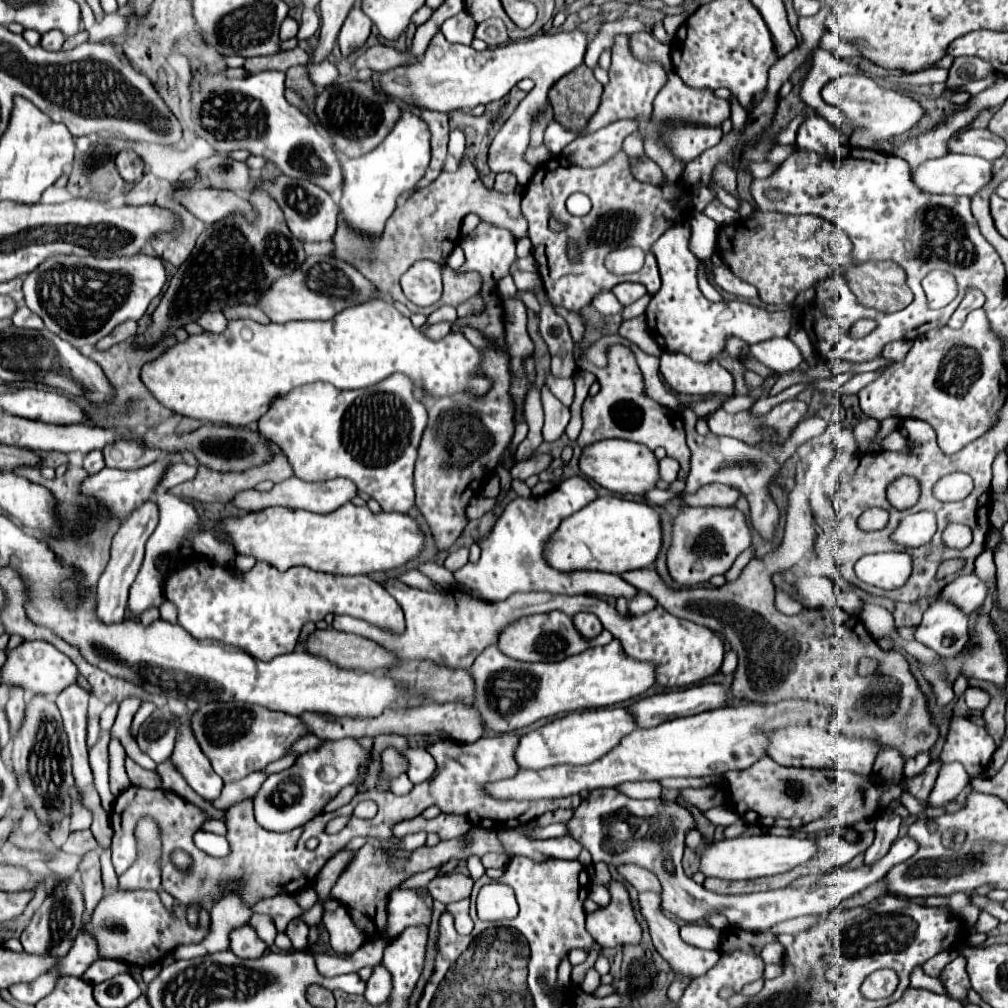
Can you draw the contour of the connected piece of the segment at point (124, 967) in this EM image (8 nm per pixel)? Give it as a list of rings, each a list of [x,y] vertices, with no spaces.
[[[98,960],[86,970],[86,974],[82,978],[90,984],[100,984],[120,972],[128,972],[128,964],[122,964],[118,960]]]

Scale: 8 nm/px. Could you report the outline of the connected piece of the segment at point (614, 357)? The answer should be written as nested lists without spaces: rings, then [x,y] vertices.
[[[514,272],[512,278],[514,278],[514,282],[516,282],[516,286],[518,286],[520,292],[530,292],[530,294],[536,294],[536,296],[542,294],[544,304],[550,306],[552,310],[556,310],[556,314],[560,314],[568,322],[570,336],[574,340],[574,358],[576,358],[578,368],[592,372],[598,378],[600,386],[602,386],[596,396],[588,396],[584,400],[584,404],[582,404],[582,420],[584,420],[584,426],[582,426],[582,432],[580,432],[576,444],[580,448],[586,448],[586,446],[590,446],[594,442],[600,442],[600,440],[620,438],[620,440],[630,440],[630,442],[644,444],[650,450],[656,450],[658,446],[662,446],[662,448],[666,448],[668,456],[672,456],[672,458],[676,458],[680,462],[678,480],[686,480],[688,478],[688,472],[690,472],[690,448],[686,444],[686,430],[684,430],[682,414],[660,406],[656,400],[652,400],[646,394],[644,376],[642,376],[638,364],[634,362],[634,356],[630,354],[630,350],[624,348],[624,346],[612,346],[610,348],[610,356],[608,356],[610,358],[608,366],[606,368],[598,368],[596,364],[592,364],[584,356],[586,346],[582,346],[582,338],[584,338],[584,332],[586,330],[584,330],[584,324],[582,324],[580,316],[576,312],[570,312],[570,310],[562,308],[562,306],[554,306],[548,300],[538,272]]]

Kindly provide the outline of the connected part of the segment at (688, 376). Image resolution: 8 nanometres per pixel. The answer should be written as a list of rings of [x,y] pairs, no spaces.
[[[664,352],[660,356],[660,374],[666,384],[682,394],[694,396],[730,396],[734,394],[734,380],[718,362],[694,362],[680,352]]]

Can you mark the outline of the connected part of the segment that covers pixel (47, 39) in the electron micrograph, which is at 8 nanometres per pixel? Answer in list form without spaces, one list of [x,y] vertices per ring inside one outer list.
[[[50,30],[46,34],[42,34],[42,40],[40,40],[40,46],[44,50],[50,50],[50,52],[58,52],[62,48],[62,42],[64,42],[64,34],[58,32],[58,30]]]

